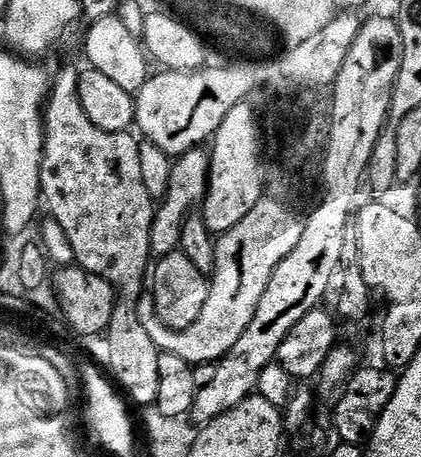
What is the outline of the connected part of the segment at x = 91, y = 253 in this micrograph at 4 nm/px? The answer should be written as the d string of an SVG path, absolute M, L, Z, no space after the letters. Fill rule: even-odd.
M66 67L52 79L50 98L44 108L46 140L42 150L42 198L45 210L46 207L50 210L49 218L55 219L60 229L68 233L74 263L96 277L104 277L104 281L114 286L119 300L131 299L131 303L115 302L112 321L104 332L104 340L106 339L106 351L110 354L113 382L121 388L131 404L139 403L140 406L150 409L157 404L160 393L160 352L152 337L148 337L144 325L140 325L138 304L134 301L141 299L144 294L142 278L145 275L147 278L148 268L152 263L150 234L154 228L156 200L148 193L148 189L144 189L144 176L140 174L139 140L133 139L133 134L130 133L117 135L92 125L88 113L84 113L84 105L80 103L79 76L79 68Z

